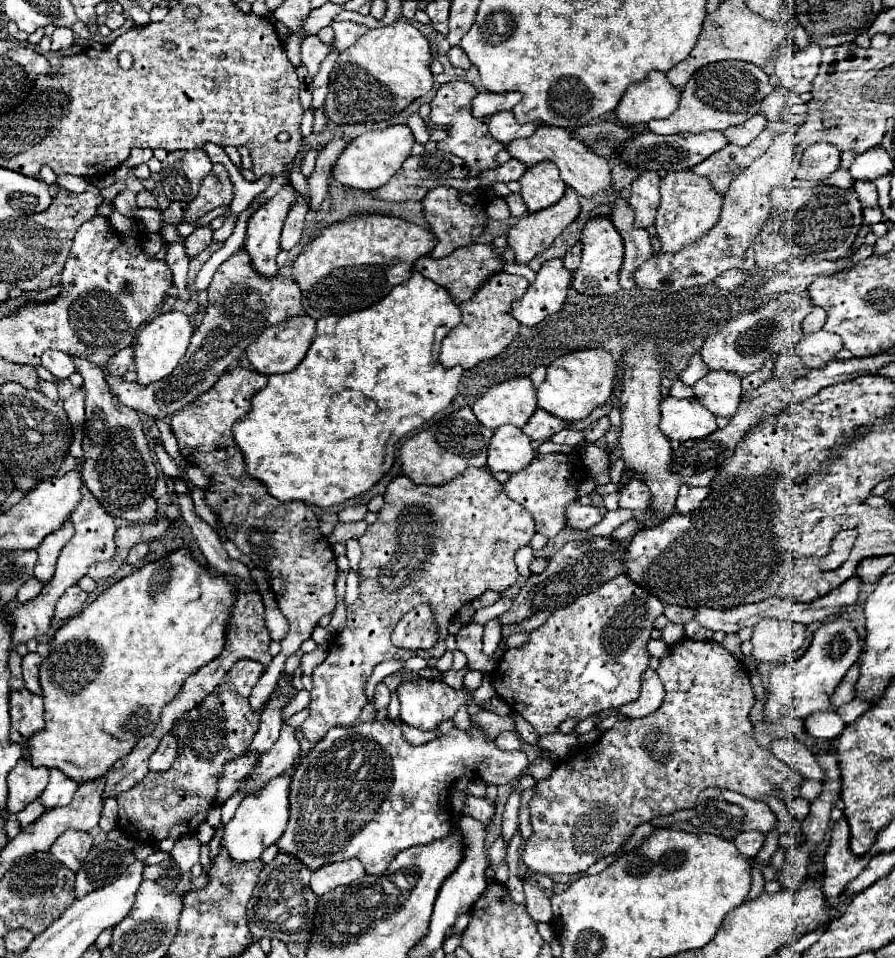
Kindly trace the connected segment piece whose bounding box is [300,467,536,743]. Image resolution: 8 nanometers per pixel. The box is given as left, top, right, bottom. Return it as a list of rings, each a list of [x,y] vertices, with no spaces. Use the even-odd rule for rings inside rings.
[[[470,467],[464,473],[460,473],[454,481],[440,487],[430,485],[418,485],[410,481],[408,477],[400,475],[396,477],[384,493],[384,507],[378,513],[378,519],[368,525],[366,533],[358,539],[362,547],[362,559],[360,559],[360,597],[354,605],[348,607],[348,621],[346,627],[332,637],[328,645],[326,659],[314,669],[312,673],[312,701],[308,705],[310,715],[302,723],[302,733],[308,741],[316,743],[320,741],[328,729],[336,725],[352,725],[362,707],[368,703],[366,697],[366,679],[372,675],[374,667],[388,659],[408,659],[412,655],[420,655],[424,659],[430,657],[442,657],[446,651],[444,639],[448,635],[448,623],[454,619],[454,615],[472,599],[480,597],[484,591],[506,591],[512,587],[518,579],[518,571],[514,565],[514,553],[528,545],[534,535],[534,519],[532,515],[516,501],[512,501],[504,485],[494,479],[494,475],[482,467]],[[428,603],[434,611],[434,621],[438,623],[438,641],[432,649],[398,649],[390,641],[390,633],[394,631],[396,623],[416,605]]]

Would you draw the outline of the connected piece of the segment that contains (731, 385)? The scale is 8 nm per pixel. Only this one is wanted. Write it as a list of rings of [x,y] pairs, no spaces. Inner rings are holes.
[[[708,371],[708,375],[694,383],[692,389],[700,405],[704,405],[710,413],[724,417],[732,417],[736,413],[742,395],[740,377],[726,371]]]

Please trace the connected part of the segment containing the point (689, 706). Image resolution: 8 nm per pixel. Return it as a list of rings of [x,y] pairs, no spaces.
[[[682,639],[660,659],[660,669],[656,673],[666,689],[666,699],[656,713],[642,719],[622,717],[596,741],[596,745],[586,745],[572,757],[562,759],[550,779],[536,783],[536,797],[530,801],[534,831],[520,857],[532,873],[582,873],[592,863],[614,853],[624,841],[628,841],[640,823],[682,809],[694,809],[698,793],[706,787],[732,789],[752,799],[776,795],[786,803],[798,797],[798,787],[804,777],[774,757],[770,749],[758,747],[752,739],[748,715],[756,699],[750,679],[746,669],[742,669],[742,663],[720,643]]]

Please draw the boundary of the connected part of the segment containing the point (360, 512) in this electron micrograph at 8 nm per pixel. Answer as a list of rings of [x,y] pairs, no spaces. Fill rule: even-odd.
[[[352,505],[352,507],[342,509],[342,511],[338,513],[338,517],[340,517],[340,521],[344,521],[344,523],[348,523],[348,521],[360,521],[360,519],[364,519],[366,511],[368,511],[366,505]]]

